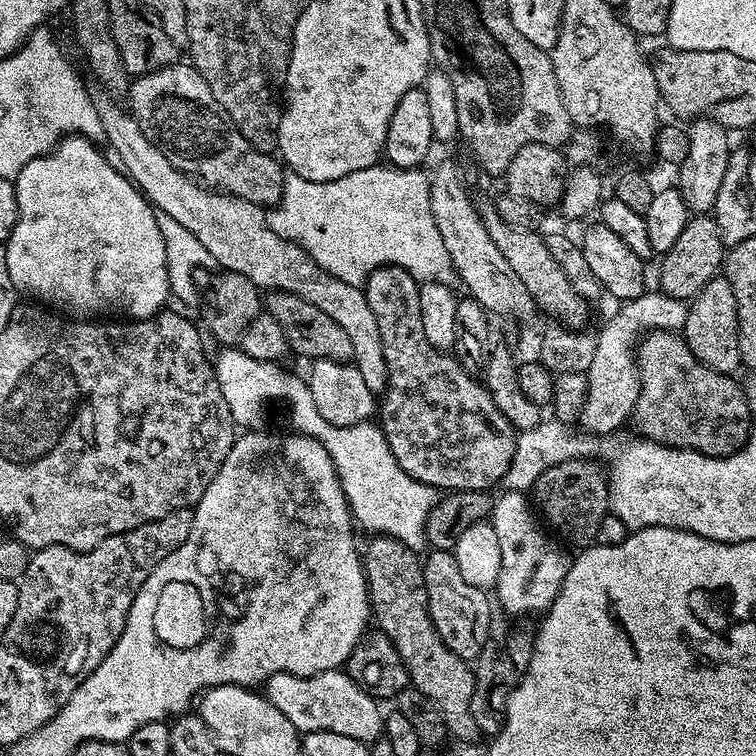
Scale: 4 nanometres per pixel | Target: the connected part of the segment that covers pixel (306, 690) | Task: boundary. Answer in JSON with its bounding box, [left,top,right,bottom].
[266,671,386,745]

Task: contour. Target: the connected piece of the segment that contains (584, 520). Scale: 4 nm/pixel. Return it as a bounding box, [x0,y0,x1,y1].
[534,458,610,546]

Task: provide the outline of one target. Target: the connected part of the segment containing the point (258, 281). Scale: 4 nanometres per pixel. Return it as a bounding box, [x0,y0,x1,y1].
[96,99,388,394]

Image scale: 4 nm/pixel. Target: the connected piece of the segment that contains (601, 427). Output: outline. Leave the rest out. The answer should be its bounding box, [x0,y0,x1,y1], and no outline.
[578,290,688,438]

